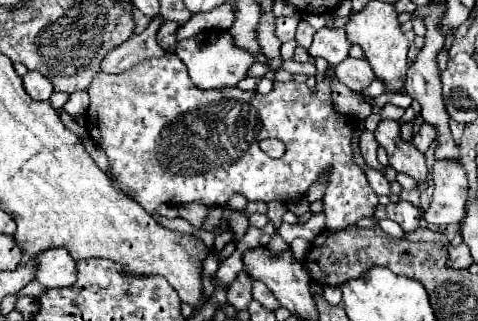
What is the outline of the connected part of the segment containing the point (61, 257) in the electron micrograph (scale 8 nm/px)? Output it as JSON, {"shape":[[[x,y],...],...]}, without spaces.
{"shape":[[[65,248],[45,250],[37,256],[31,256],[31,260],[37,264],[35,280],[41,282],[45,288],[63,288],[75,282],[77,268]]]}

